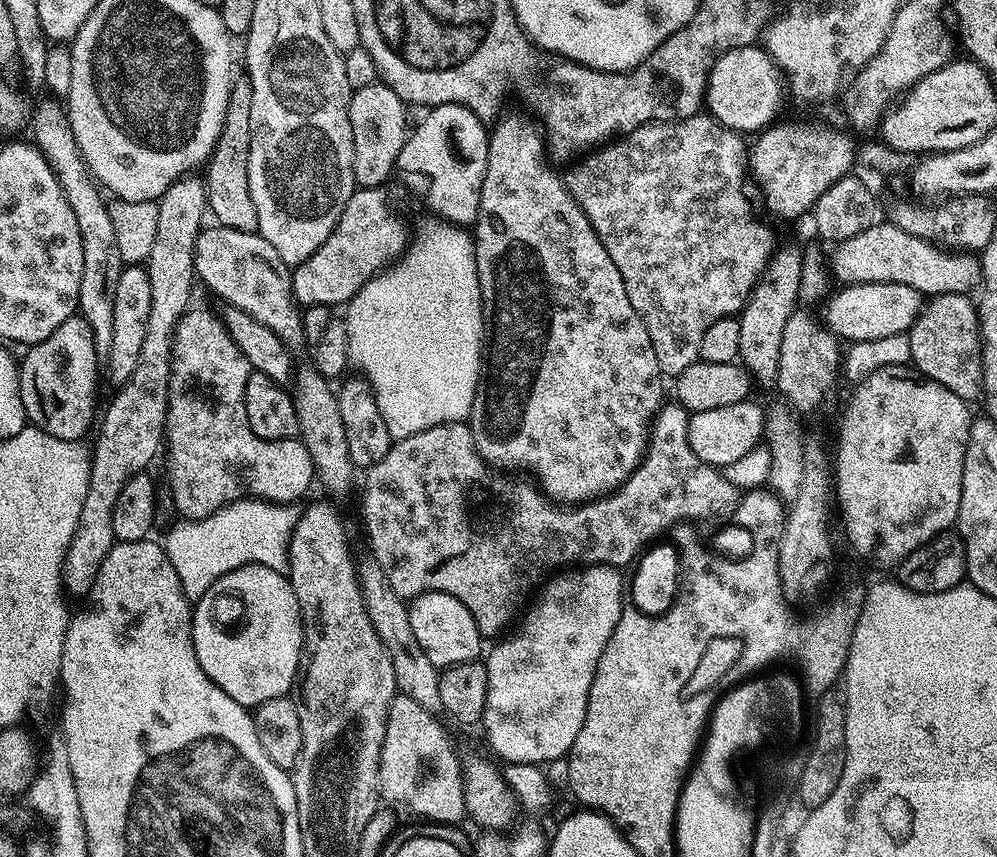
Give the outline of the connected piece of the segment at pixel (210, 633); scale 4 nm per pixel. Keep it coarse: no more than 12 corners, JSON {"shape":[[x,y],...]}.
{"shape":[[244,564],[195,601],[198,666],[243,708],[289,695],[304,623]]}

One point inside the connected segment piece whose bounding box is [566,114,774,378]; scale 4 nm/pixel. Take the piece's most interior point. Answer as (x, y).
(667, 200)

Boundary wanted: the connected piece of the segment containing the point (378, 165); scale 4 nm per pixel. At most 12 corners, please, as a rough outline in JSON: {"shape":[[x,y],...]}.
{"shape":[[383,82],[355,89],[354,174],[378,188],[406,139],[404,101]]}

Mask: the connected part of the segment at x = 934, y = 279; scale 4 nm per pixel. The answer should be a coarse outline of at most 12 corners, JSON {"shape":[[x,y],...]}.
{"shape":[[877,222],[835,245],[850,284],[901,284],[931,298],[971,293],[975,255]]}

